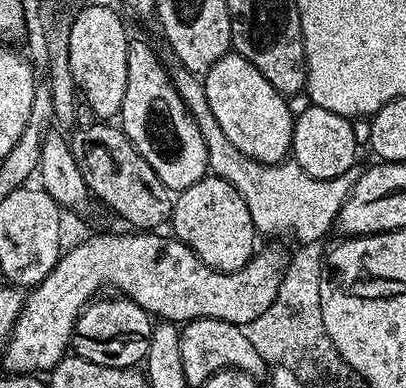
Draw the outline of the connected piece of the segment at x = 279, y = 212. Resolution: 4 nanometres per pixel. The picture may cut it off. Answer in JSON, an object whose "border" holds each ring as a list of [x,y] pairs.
{"border":[[[170,55],[168,59],[167,71],[173,88],[185,103],[195,126],[199,126],[199,134],[203,134],[209,172],[229,180],[231,186],[243,194],[243,202],[247,202],[247,211],[251,213],[251,222],[258,233],[262,237],[294,236],[298,240],[296,243],[301,246],[324,241],[324,236],[334,231],[339,210],[349,197],[345,188],[301,188],[301,176],[269,176],[269,164],[265,164],[265,172],[261,172],[261,168],[253,168],[253,160],[247,158],[243,150],[238,150],[227,134],[223,134],[219,118],[215,118],[211,105],[207,103],[204,79],[198,73],[189,72],[177,56]]]}

